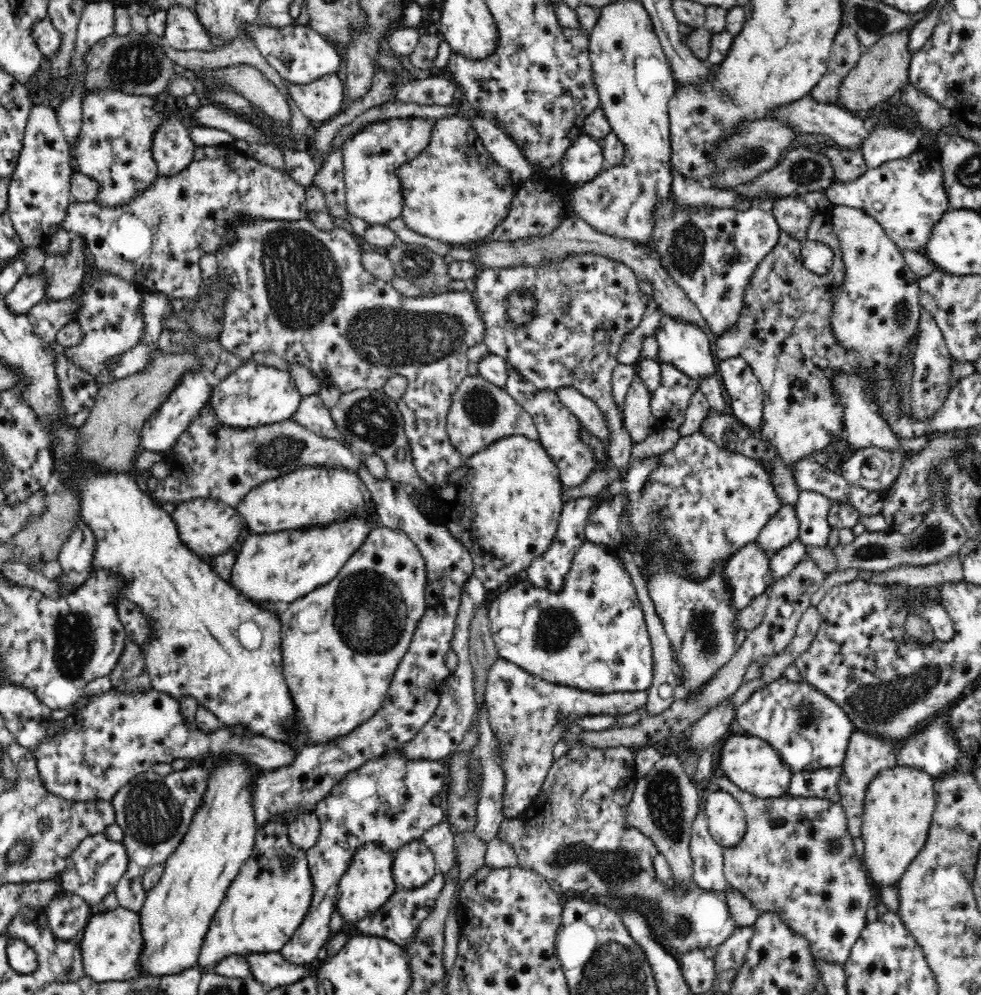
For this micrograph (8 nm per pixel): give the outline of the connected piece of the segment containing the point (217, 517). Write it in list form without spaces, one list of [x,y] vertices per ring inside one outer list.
[[[195,499],[169,510],[184,546],[187,546],[192,553],[200,557],[217,558],[222,554],[231,552],[238,544],[242,543],[243,537],[247,534],[244,518],[240,515],[237,507],[211,500]]]

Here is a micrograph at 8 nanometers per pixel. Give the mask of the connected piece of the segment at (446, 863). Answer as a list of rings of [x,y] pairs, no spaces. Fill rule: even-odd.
[[[440,821],[438,824],[428,827],[419,836],[418,840],[422,841],[432,851],[435,858],[436,872],[447,874],[456,864],[455,834],[448,822]]]

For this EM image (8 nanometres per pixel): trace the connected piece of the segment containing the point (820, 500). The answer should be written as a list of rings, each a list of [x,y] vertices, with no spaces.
[[[801,492],[796,502],[796,513],[800,521],[798,538],[813,548],[826,548],[830,542],[833,526],[828,521],[832,502],[818,492]]]

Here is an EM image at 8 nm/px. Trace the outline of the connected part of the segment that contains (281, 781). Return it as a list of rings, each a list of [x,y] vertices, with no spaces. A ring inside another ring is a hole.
[[[365,465],[356,473],[375,502],[377,524],[405,532],[417,544],[419,552],[426,560],[426,612],[412,636],[406,656],[403,656],[396,668],[387,698],[374,716],[337,739],[315,745],[308,744],[299,749],[296,762],[292,766],[272,772],[263,771],[263,775],[254,782],[254,815],[258,825],[263,825],[265,820],[278,813],[282,813],[289,824],[298,813],[311,812],[317,802],[346,774],[360,768],[366,761],[378,758],[384,751],[412,740],[432,718],[441,698],[437,688],[443,680],[449,678],[450,673],[444,665],[444,654],[450,649],[455,618],[461,603],[462,583],[474,571],[474,560],[470,551],[448,526],[437,525],[422,514],[408,486],[393,482],[388,477],[386,480],[379,480]]]

